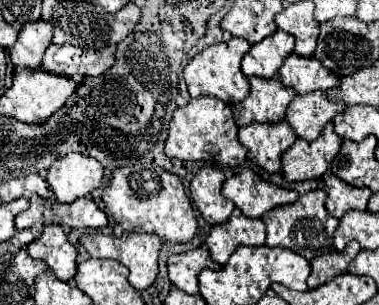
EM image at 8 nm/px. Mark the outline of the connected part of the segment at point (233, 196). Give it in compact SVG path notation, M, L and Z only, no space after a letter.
M244 169L238 175L226 179L222 185L222 195L252 219L260 219L266 211L278 205L294 203L298 199L296 191L274 187L258 179L250 169Z

